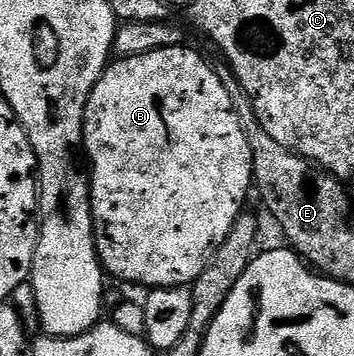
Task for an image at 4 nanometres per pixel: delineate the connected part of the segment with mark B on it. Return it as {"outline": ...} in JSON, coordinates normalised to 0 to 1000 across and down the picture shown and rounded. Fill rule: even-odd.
{"outline":[[[517,126],[308,174],[282,211],[282,225],[266,239],[237,309],[237,419],[254,461],[260,618],[271,635],[271,708],[282,744],[314,781],[319,772],[350,795],[387,795],[404,812],[531,806],[545,795],[571,767],[571,756],[582,756],[588,730],[627,688],[627,677],[638,677],[650,643],[661,643],[661,621],[692,601],[689,567],[701,559],[701,537],[706,548],[718,525],[706,407],[689,357],[655,301],[650,261],[638,261],[638,239],[627,239],[616,205],[605,205],[596,174]]]}

